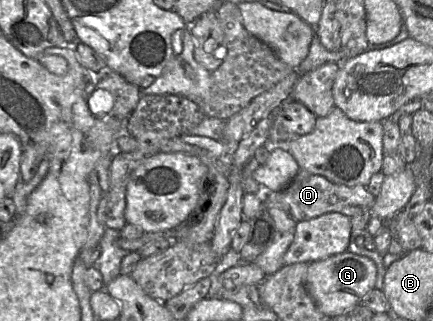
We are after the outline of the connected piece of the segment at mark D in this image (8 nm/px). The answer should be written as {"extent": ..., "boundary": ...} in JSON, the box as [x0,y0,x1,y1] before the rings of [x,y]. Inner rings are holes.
{"extent":[266,170,375,221],"boundary":[[[300,170],[292,182],[281,191],[268,192],[266,203],[290,213],[296,221],[309,220],[330,212],[339,212],[352,217],[362,210],[371,210],[375,197],[362,185],[346,186],[336,184],[325,177]]]}

